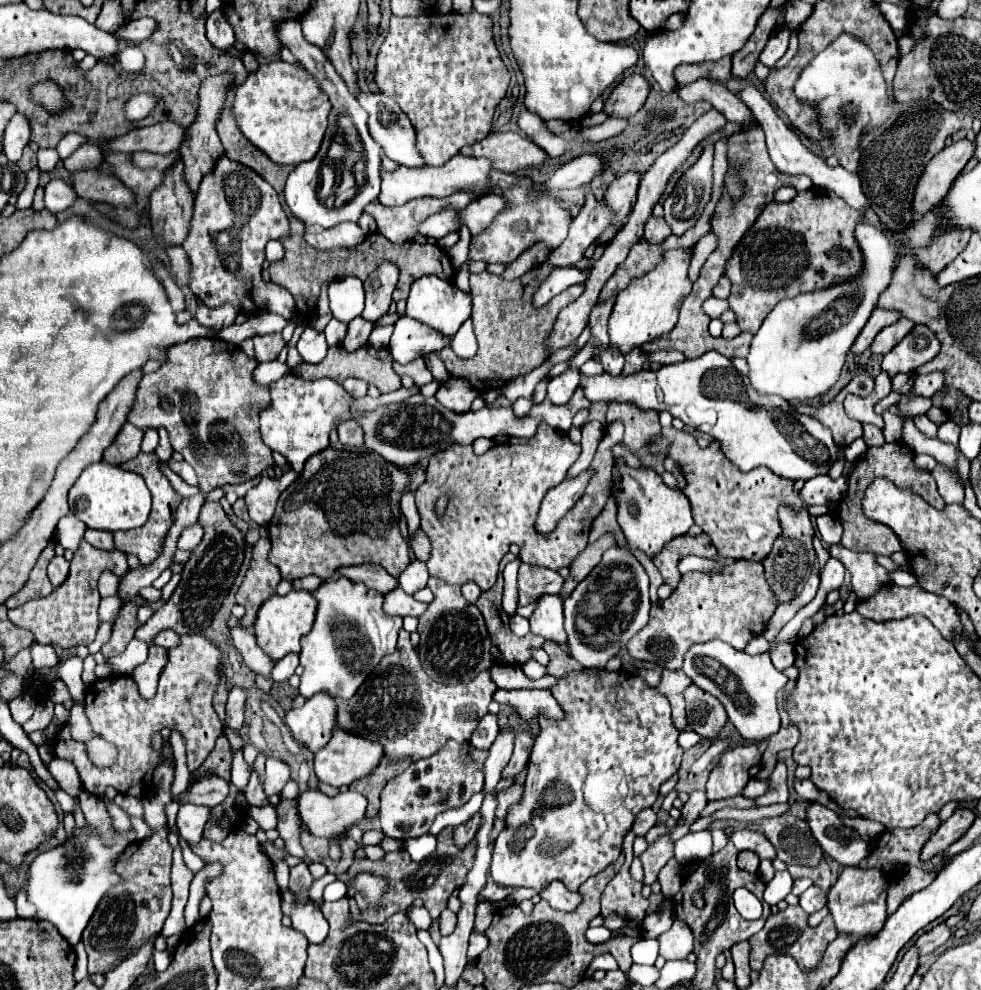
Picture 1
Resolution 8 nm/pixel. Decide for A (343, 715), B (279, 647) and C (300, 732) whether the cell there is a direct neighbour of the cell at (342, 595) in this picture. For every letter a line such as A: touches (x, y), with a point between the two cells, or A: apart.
A: touches (373, 669)
B: touches (313, 621)
C: touches (315, 693)

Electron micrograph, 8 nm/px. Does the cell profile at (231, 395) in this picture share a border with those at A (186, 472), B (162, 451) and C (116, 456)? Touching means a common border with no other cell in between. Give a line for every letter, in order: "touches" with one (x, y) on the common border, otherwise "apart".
A: touches (193, 470)
B: touches (169, 436)
C: touches (135, 425)

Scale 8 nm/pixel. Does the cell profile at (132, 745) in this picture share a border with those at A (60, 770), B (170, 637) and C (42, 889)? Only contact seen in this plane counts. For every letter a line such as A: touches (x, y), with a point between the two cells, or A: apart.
A: touches (75, 768)
B: touches (176, 644)
C: touches (93, 793)

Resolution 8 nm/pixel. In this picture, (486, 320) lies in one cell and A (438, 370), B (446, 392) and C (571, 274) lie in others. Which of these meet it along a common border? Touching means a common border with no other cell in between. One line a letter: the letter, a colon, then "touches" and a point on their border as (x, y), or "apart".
A: touches (443, 363)
B: touches (468, 381)
C: touches (555, 295)

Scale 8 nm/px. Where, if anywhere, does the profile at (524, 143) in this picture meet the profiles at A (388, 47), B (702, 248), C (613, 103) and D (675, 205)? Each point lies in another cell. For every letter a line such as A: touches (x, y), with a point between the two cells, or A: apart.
A: touches (473, 143)
B: apart
C: apart
D: apart

